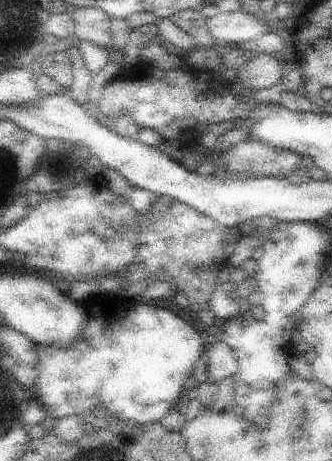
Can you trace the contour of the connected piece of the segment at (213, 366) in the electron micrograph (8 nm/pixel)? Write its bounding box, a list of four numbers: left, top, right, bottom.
[205,338,238,384]

